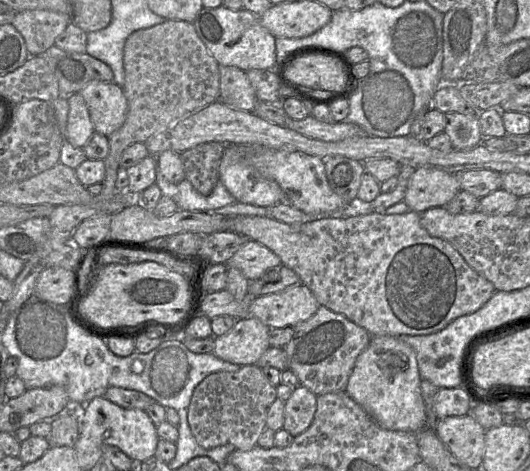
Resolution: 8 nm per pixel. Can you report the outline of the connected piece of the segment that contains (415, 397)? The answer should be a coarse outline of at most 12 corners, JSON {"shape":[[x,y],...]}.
{"shape":[[372,336],[346,393],[382,428],[428,427],[415,351]]}

